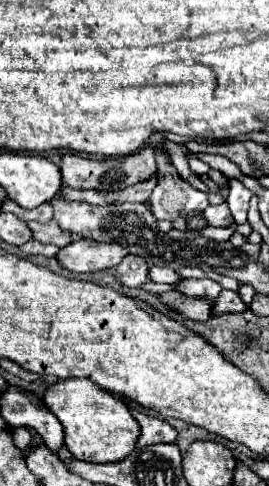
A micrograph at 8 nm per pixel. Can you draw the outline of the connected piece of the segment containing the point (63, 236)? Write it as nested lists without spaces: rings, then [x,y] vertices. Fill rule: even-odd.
[[[54,220],[40,224],[40,222],[30,222],[30,230],[32,230],[32,238],[42,242],[42,244],[56,244],[58,248],[70,244],[74,238],[70,232],[64,232],[58,228],[58,224]]]

